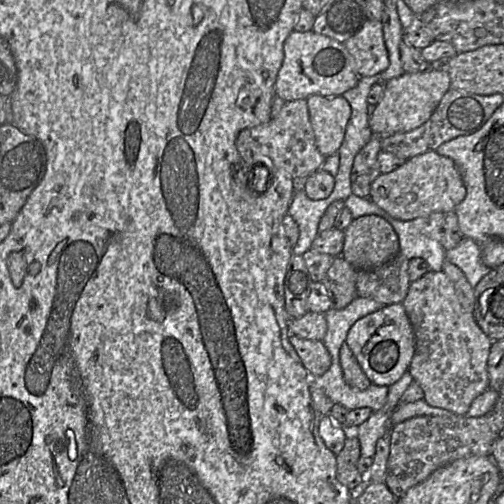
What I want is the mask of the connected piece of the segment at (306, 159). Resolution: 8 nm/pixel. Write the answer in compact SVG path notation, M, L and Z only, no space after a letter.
M306 99L287 101L278 115L268 123L241 130L235 145L240 157L249 167L264 165L272 177L274 172L281 172L294 180L305 180L320 169L326 159L316 146Z

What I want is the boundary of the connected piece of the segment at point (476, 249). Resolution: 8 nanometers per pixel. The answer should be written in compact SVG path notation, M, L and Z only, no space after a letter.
M463 237L455 248L445 251L445 258L462 271L473 288L492 270L482 262L480 247L470 238Z

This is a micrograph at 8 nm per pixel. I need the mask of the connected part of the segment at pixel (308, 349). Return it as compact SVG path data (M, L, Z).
M290 335L289 342L311 378L323 375L331 366L331 356L322 341Z

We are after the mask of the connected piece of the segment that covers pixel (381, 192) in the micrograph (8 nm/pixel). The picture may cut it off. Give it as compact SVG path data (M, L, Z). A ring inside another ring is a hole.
M428 151L407 159L403 165L389 173L380 174L371 184L369 198L392 218L410 221L434 212L443 214L454 212L465 195L465 184L454 161L436 151Z

